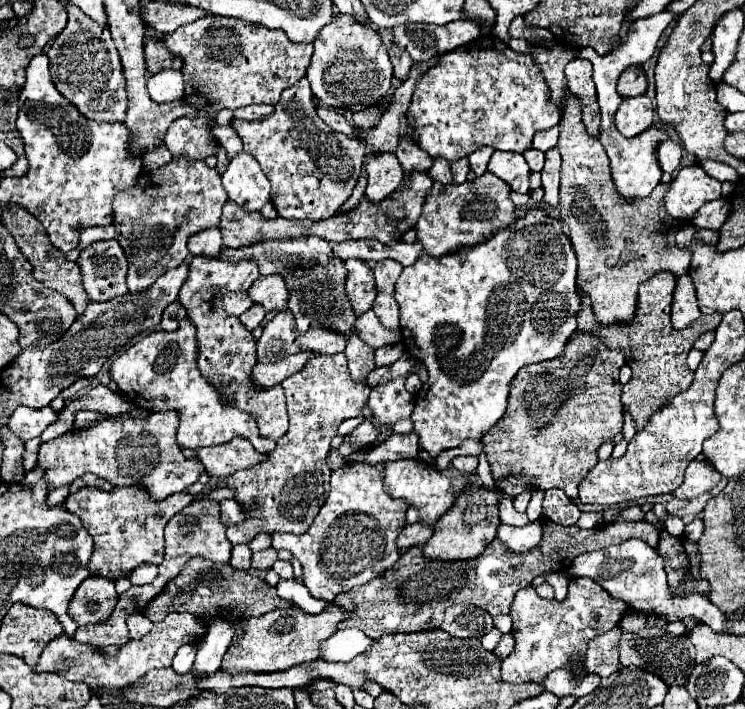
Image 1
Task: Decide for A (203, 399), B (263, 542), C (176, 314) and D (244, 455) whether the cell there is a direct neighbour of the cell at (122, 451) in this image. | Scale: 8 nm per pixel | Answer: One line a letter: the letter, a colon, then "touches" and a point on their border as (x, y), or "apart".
A: touches (178, 423)
B: apart
C: apart
D: touches (203, 464)

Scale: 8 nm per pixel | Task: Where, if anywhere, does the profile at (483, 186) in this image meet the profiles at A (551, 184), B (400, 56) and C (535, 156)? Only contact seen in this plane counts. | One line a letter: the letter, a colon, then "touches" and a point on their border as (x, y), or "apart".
A: apart
B: apart
C: apart

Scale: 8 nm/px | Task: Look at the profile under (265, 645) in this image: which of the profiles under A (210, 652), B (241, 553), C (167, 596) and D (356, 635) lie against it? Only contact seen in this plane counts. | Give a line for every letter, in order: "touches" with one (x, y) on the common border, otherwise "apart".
A: touches (224, 655)
B: apart
C: touches (268, 612)
D: touches (325, 640)

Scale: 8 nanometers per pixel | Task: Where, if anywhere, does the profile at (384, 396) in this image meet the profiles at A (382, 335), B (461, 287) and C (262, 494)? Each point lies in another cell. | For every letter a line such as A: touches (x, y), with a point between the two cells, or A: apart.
A: apart
B: touches (413, 406)
C: touches (368, 396)

